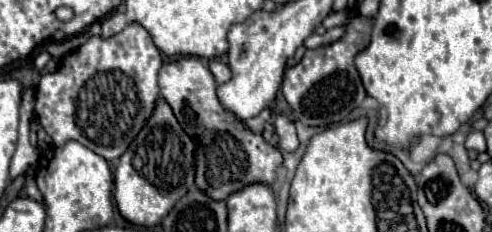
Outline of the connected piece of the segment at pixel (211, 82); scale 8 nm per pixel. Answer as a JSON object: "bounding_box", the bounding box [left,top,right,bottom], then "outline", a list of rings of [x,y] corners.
{"bounding_box":[159,56,283,200],"outline":[[[181,56],[163,64],[159,70],[159,86],[161,96],[167,100],[167,104],[171,104],[175,118],[179,124],[183,124],[183,130],[187,130],[187,134],[197,142],[195,186],[201,192],[207,192],[207,196],[213,200],[225,200],[233,192],[247,188],[247,184],[275,184],[277,168],[283,166],[279,148],[263,140],[261,134],[251,132],[245,122],[239,124],[239,120],[235,120],[235,116],[231,116],[231,112],[219,104],[215,78],[199,58]]]}

